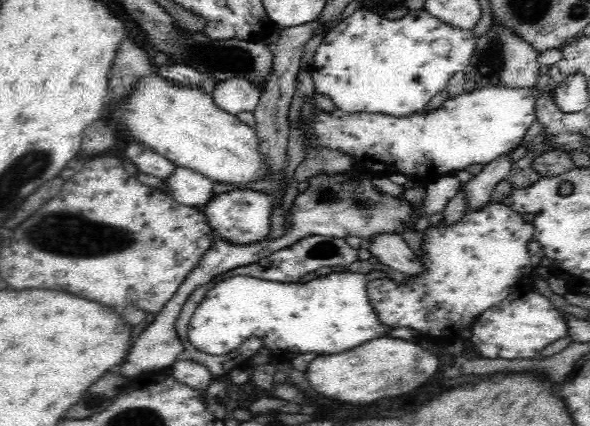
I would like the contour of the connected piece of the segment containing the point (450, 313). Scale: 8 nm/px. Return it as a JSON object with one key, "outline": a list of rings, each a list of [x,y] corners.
{"outline":[[[491,202],[480,211],[466,213],[458,223],[447,225],[440,221],[433,226],[428,225],[422,243],[422,263],[426,273],[418,279],[407,277],[408,285],[398,287],[389,277],[378,278],[367,283],[370,301],[378,311],[378,317],[384,325],[394,327],[412,327],[418,333],[426,333],[430,337],[454,337],[462,329],[470,327],[470,321],[506,299],[510,293],[518,289],[530,287],[532,265],[528,255],[528,241],[534,239],[533,222],[526,222],[521,214],[500,202]]]}

